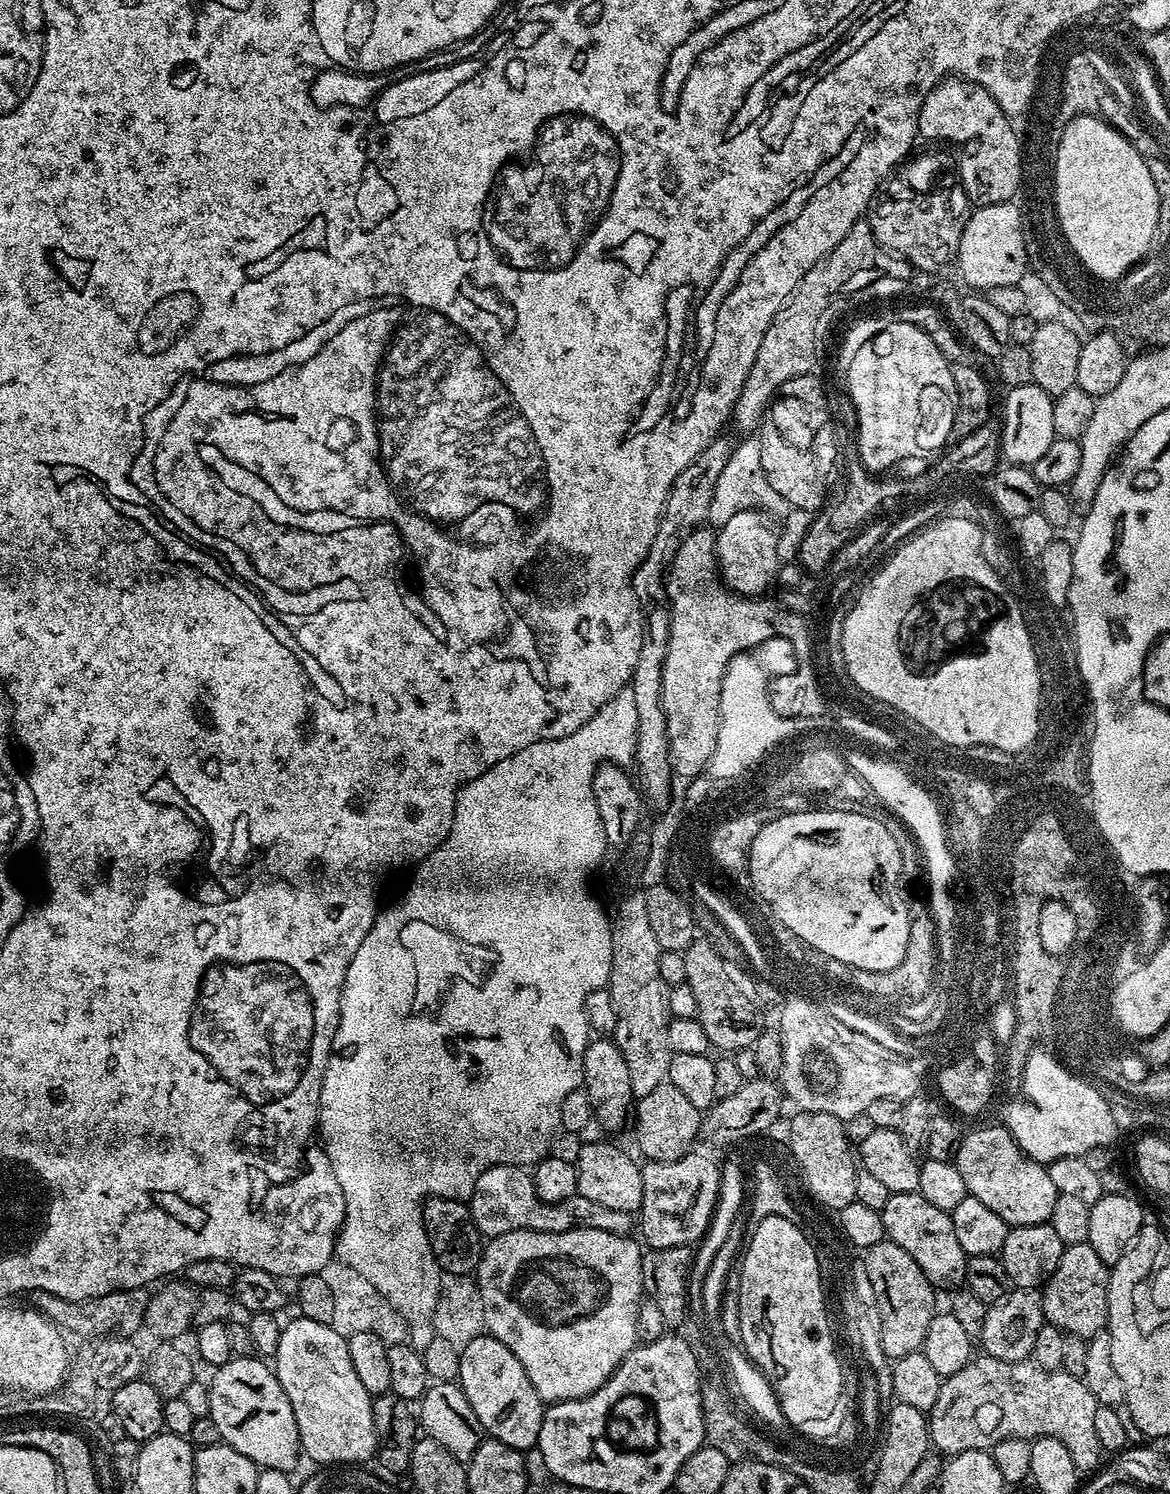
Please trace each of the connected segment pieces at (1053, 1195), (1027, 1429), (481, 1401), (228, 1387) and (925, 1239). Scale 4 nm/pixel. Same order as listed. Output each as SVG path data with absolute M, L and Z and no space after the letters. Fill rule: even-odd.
M1007 1127L976 1128L967 1136L968 1133L959 1141L954 1163L962 1174L962 1182L966 1182L968 1194L978 1198L978 1202L986 1202L986 1206L990 1206L990 1210L994 1210L994 1214L998 1214L998 1218L1002 1218L1010 1226L1048 1223L1058 1194L1054 1190L1054 1182L1050 1182L1047 1167L1025 1154L1016 1145L1016 1139L1009 1134Z
M980 1354L958 1374L943 1377L938 1402L928 1416L928 1435L931 1447L940 1454L948 1452L949 1457L970 1450L991 1450L1007 1436L1031 1441L1040 1436L1058 1438L1070 1450L1074 1466L1081 1473L1092 1474L1106 1456L1094 1430L1097 1406L1094 1394L1086 1390L1079 1376L1063 1370L1047 1372L1028 1360L1002 1362Z
M485 1334L463 1345L458 1383L491 1439L521 1450L535 1449L539 1445L546 1405L538 1398L538 1390L530 1386L522 1362L518 1362L498 1338Z
M232 1358L228 1363L217 1367L210 1380L212 1389L208 1392L207 1411L214 1420L214 1425L218 1426L223 1443L238 1450L238 1454L250 1458L261 1469L273 1468L279 1472L291 1473L296 1459L301 1459L302 1456L298 1422L294 1418L290 1398L286 1398L275 1371L263 1363L267 1364L260 1358Z
M919 1191L893 1192L889 1195L880 1217L884 1223L885 1237L902 1246L902 1250L906 1250L906 1254L910 1254L910 1258L914 1258L914 1262L922 1266L926 1278L933 1286L955 1290L964 1284L969 1257L962 1250L962 1246L958 1246L958 1234L954 1234L949 1213L926 1202L926 1198L922 1198Z

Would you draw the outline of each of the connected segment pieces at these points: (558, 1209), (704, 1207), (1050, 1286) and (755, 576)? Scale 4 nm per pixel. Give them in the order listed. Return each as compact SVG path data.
M496 1164L493 1168L480 1172L474 1182L470 1207L474 1226L478 1226L480 1235L484 1238L511 1232L569 1232L575 1228L606 1230L610 1234L626 1236L634 1228L633 1213L610 1210L579 1194L557 1204L542 1202L532 1186L531 1175L523 1167L514 1164Z
M693 1150L688 1155L678 1158L674 1162L658 1162L644 1160L640 1164L642 1174L642 1206L638 1213L639 1239L649 1249L669 1248L670 1246L692 1246L703 1237L712 1223L712 1213L716 1211L716 1197L720 1194L720 1169L711 1164L699 1150Z
M1089 1244L1067 1245L1058 1258L1058 1270L1043 1285L1040 1301L1047 1323L1070 1336L1091 1338L1108 1326L1108 1274L1110 1268Z
M755 508L742 510L734 518L723 521L720 533L714 536L714 560L718 565L720 579L731 591L741 595L760 598L768 587L777 583L777 572L782 565L780 536L776 533L773 517Z

